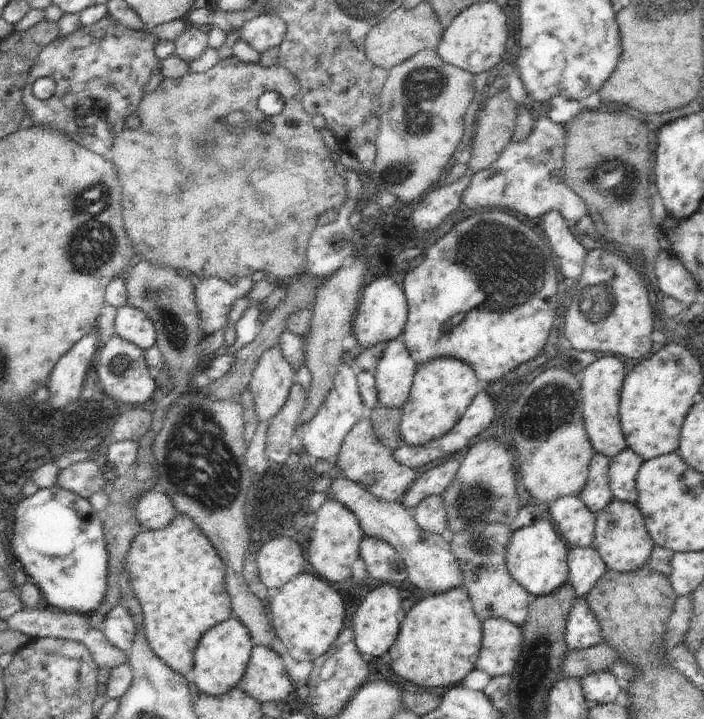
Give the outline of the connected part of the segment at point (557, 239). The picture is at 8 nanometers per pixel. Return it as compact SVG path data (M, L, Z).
M548 211L542 218L542 228L552 244L554 254L562 262L560 274L564 278L579 280L583 273L583 264L588 250L584 249L582 244L576 240L564 220L560 211Z

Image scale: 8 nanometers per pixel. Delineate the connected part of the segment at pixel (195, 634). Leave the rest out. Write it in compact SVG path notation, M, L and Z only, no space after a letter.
M182 513L177 514L166 528L140 532L132 541L126 556L125 572L128 584L142 609L143 631L154 654L174 672L189 677L202 635L232 614L232 599L225 583L226 567L210 539L192 518Z

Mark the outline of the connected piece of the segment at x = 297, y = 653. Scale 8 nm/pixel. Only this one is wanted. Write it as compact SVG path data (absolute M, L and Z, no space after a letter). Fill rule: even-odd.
M303 572L274 590L270 599L270 619L276 635L294 660L314 662L336 642L347 625L342 596L324 579Z

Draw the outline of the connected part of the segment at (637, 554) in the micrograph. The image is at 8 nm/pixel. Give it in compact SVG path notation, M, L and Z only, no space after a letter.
M614 498L604 510L597 513L591 547L598 551L608 570L625 573L646 565L655 544L637 504Z

